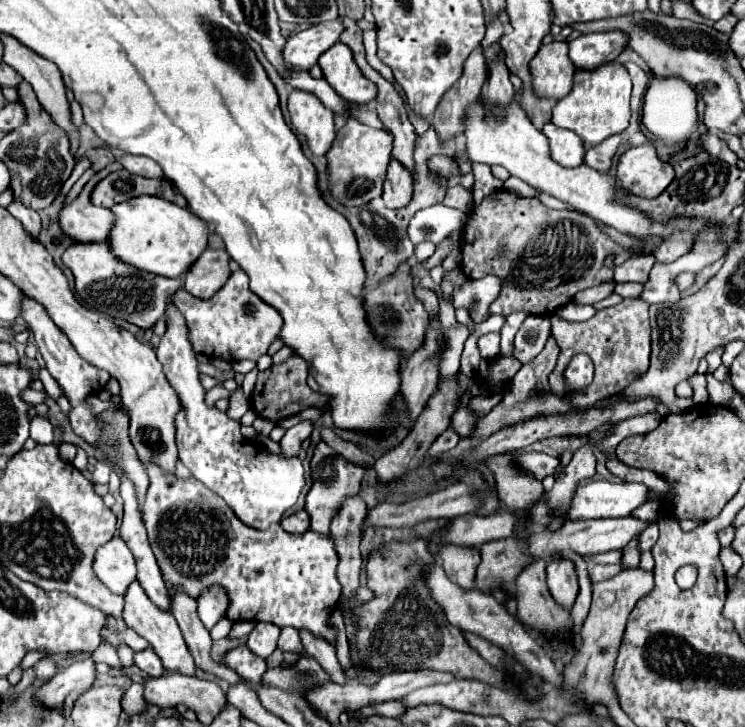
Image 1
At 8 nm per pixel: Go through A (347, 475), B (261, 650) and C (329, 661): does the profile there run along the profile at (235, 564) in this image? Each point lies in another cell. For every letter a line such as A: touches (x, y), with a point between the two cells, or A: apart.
A: touches (318, 533)
B: touches (270, 622)
C: touches (317, 637)

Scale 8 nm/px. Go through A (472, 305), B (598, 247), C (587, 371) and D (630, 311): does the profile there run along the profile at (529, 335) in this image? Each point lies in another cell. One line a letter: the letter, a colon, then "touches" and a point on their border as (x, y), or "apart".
A: apart
B: touches (539, 315)
C: apart
D: touches (550, 324)

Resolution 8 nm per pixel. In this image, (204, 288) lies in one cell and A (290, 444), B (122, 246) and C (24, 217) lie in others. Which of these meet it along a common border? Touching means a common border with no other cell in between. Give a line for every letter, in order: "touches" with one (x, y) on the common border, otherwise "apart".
A: apart
B: touches (195, 260)
C: apart

